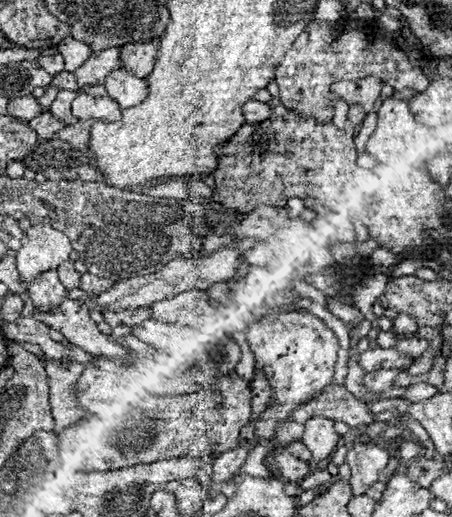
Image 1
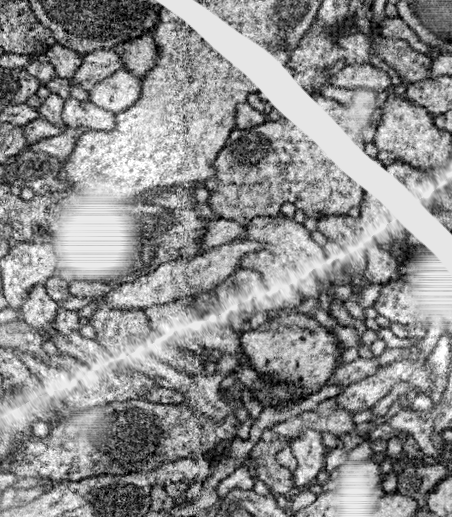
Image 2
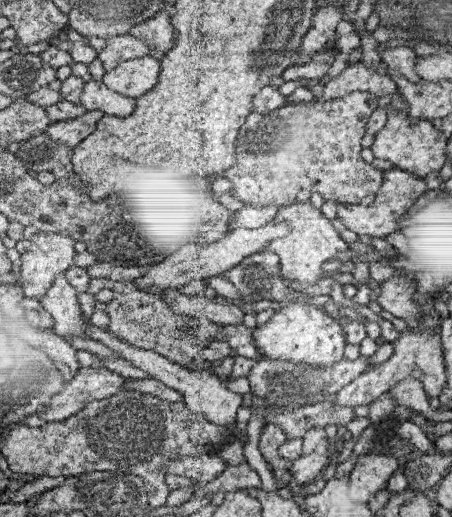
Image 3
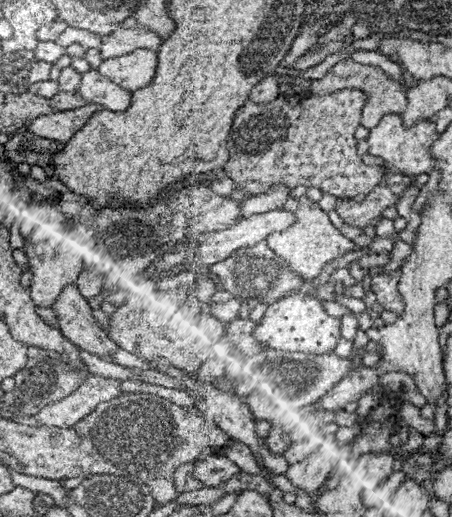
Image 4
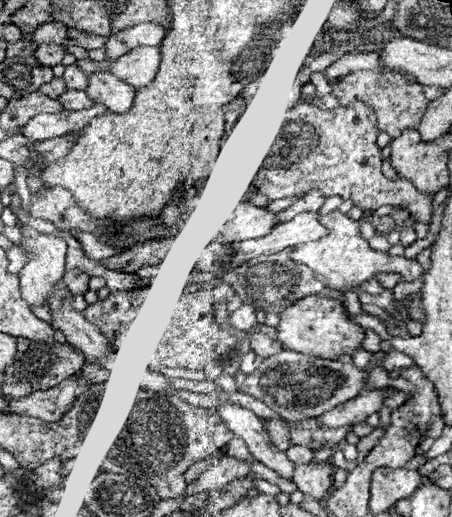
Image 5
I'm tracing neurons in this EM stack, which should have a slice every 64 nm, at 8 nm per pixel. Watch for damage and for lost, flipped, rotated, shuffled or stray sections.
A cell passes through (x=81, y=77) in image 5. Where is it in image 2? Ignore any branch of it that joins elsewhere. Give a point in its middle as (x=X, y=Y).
(x=50, y=111)

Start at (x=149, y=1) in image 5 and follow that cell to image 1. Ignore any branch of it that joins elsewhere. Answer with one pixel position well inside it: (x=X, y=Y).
(x=139, y=58)

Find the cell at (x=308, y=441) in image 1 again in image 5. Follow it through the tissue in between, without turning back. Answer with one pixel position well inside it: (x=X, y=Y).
(x=316, y=479)

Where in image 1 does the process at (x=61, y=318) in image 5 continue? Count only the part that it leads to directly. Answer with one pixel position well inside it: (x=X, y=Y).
(x=46, y=291)

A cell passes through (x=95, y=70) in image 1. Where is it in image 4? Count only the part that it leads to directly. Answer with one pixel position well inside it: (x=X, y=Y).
(x=123, y=40)

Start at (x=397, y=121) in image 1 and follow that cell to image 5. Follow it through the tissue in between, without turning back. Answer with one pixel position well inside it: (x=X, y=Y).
(x=425, y=164)

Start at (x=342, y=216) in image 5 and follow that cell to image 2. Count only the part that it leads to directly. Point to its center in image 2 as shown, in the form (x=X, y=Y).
(x=290, y=253)

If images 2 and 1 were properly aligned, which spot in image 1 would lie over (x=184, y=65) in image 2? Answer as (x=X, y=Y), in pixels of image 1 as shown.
(x=193, y=58)

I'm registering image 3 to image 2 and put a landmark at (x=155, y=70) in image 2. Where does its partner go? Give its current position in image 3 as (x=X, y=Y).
(x=169, y=60)

